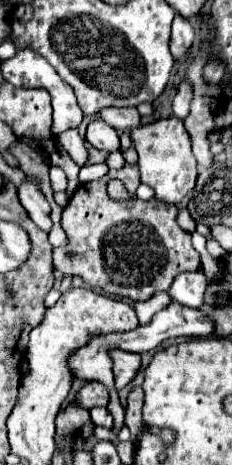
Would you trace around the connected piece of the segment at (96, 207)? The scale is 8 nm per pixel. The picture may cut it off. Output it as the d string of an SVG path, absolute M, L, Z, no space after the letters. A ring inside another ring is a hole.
M125 163L121 169L109 169L107 175L99 181L79 185L77 191L71 195L67 207L63 209L61 225L67 233L67 245L53 249L55 269L59 269L65 275L77 275L87 285L103 289L103 293L107 295L119 295L131 301L147 301L155 293L167 291L179 273L199 269L199 253L191 245L191 233L183 231L177 225L177 207L161 203L157 199L141 201L135 193L139 185L139 165L135 163ZM109 179L121 179L131 197L127 201L111 201L103 191L103 185L107 185Z

